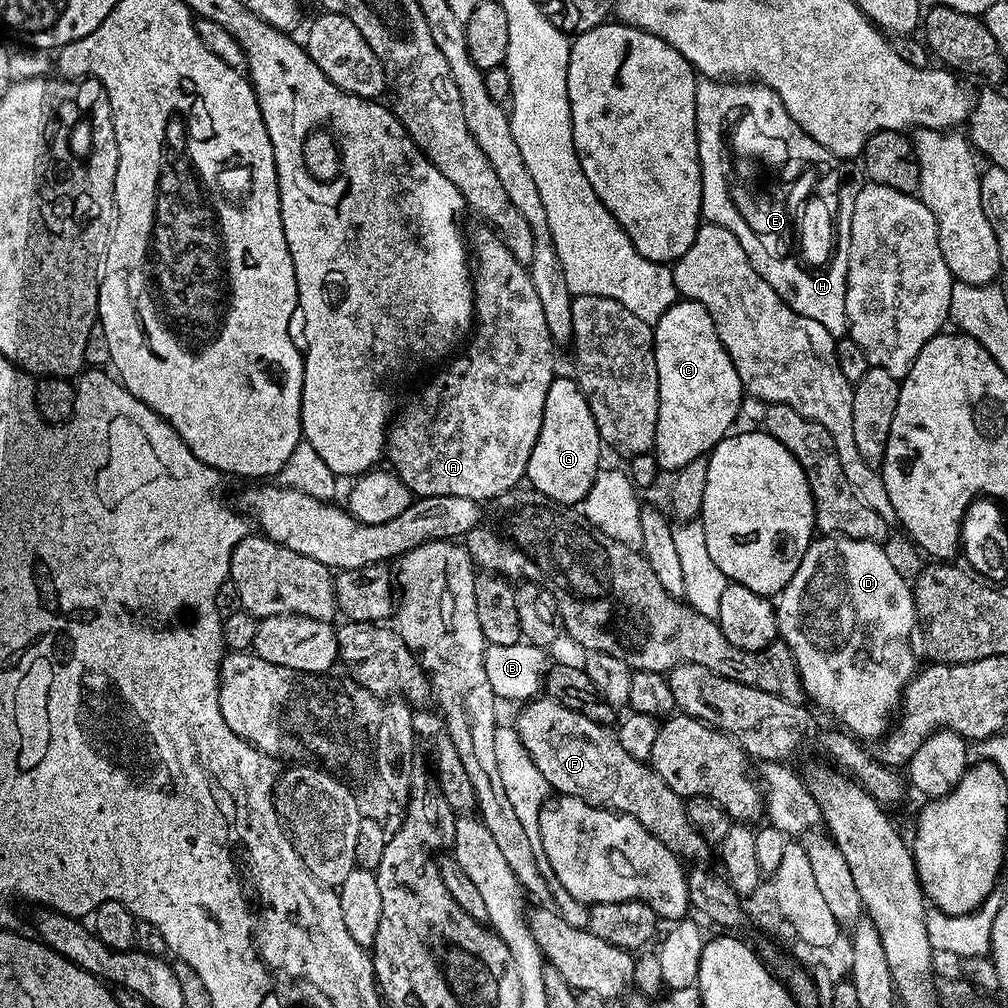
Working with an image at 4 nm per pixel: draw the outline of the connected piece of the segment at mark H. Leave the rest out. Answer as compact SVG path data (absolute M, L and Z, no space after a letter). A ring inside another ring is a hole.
M725 82L721 88L696 88L696 124L697 124L697 142L700 151L700 169L702 170L702 202L701 213L703 219L709 224L717 224L726 230L730 230L730 234L734 234L734 238L738 238L738 242L742 242L742 250L746 250L746 254L750 258L750 262L754 266L754 270L758 270L760 277L770 285L776 293L781 296L785 304L789 304L794 311L806 318L814 318L814 322L818 322L818 326L826 326L826 330L834 338L843 337L848 331L848 315L846 314L846 286L848 285L848 251L850 250L850 218L854 214L854 198L858 198L862 187L862 172L859 167L856 168L851 159L841 158L834 155L830 150L826 150L826 146L822 146L818 142L814 142L814 138L810 138L810 134L806 134L802 130L802 126L798 126L798 122L794 122L794 118L790 118L790 114L786 110L786 106L778 98L778 94L767 86L757 87L752 82ZM746 120L754 120L756 128L762 130L758 134L756 140L752 140L752 144L760 150L760 164L756 166L756 174L758 174L758 182L770 182L770 180L786 180L790 168L796 168L804 178L810 176L810 168L812 168L812 158L816 158L816 164L824 164L824 168L832 170L838 178L840 184L846 184L846 188L842 190L842 206L840 206L840 250L836 256L834 264L820 264L820 262L812 262L808 260L806 252L802 246L794 248L790 254L778 254L778 262L772 262L770 256L766 254L764 248L760 248L760 242L756 240L756 236L746 228L746 224L740 220L740 216L736 216L734 208L732 208L732 200L726 196L724 192L724 150L728 150L728 132L732 128L738 128L746 122Z

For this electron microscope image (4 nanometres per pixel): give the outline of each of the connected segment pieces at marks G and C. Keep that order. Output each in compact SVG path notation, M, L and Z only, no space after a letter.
M555 377L547 391L542 430L531 451L526 478L529 485L546 494L553 503L574 506L586 499L600 471L602 441L585 396L573 378Z
M677 299L675 304L662 314L662 318L654 325L652 333L654 346L654 362L658 366L658 426L660 446L654 450L655 463L662 469L666 464L676 464L680 469L687 469L701 458L707 457L721 439L733 431L732 423L740 412L740 399L746 393L738 378L738 370L734 370L734 362L730 354L722 346L718 338L718 330L714 326L714 318L702 306L693 300Z

